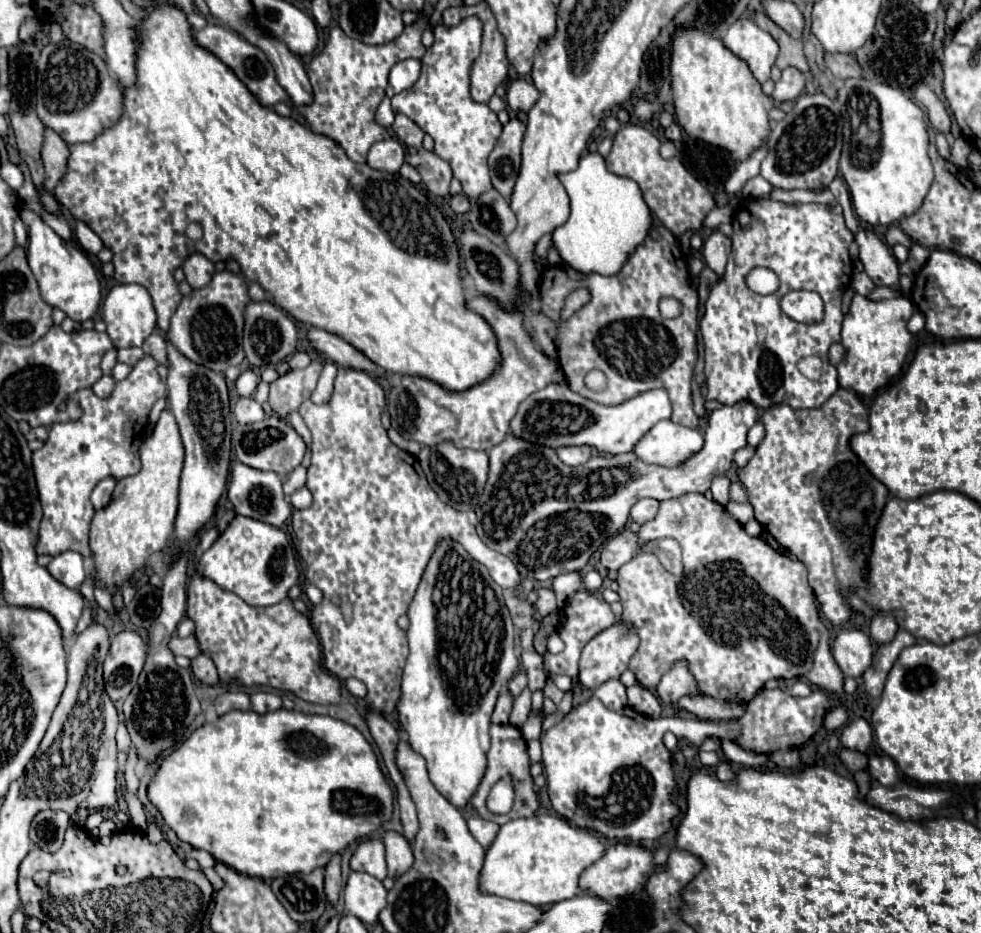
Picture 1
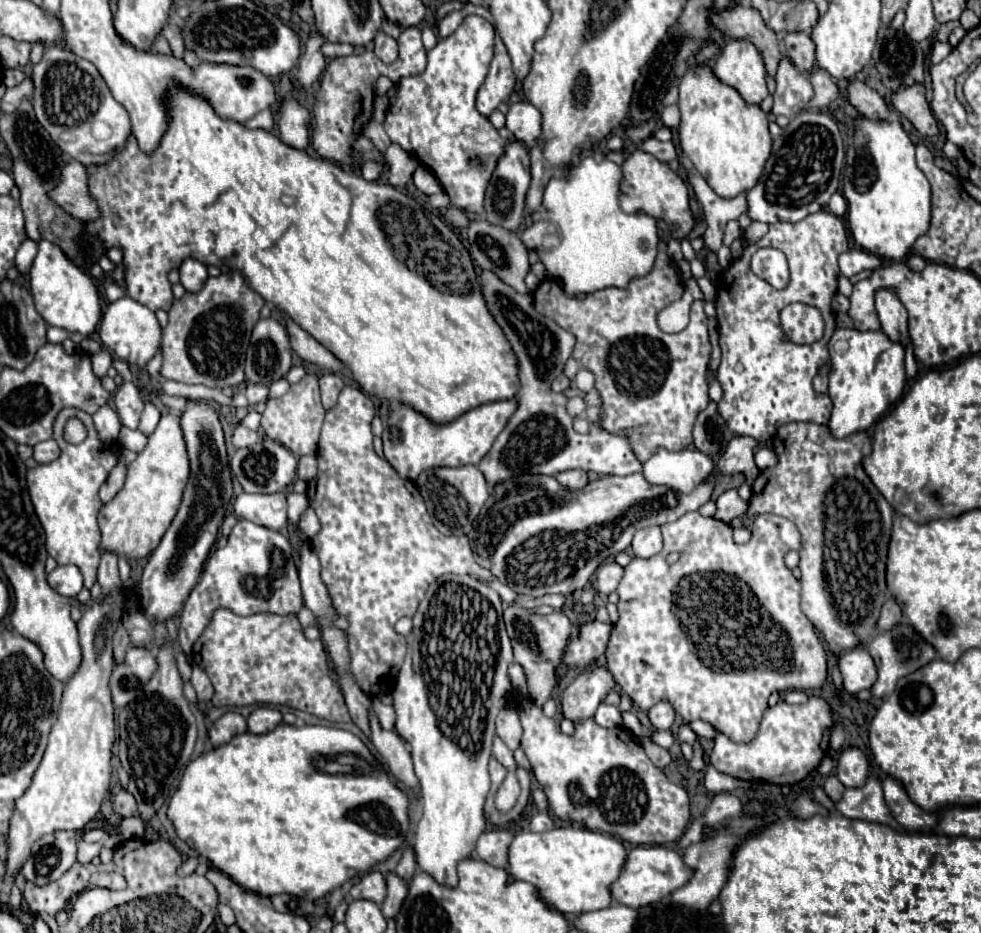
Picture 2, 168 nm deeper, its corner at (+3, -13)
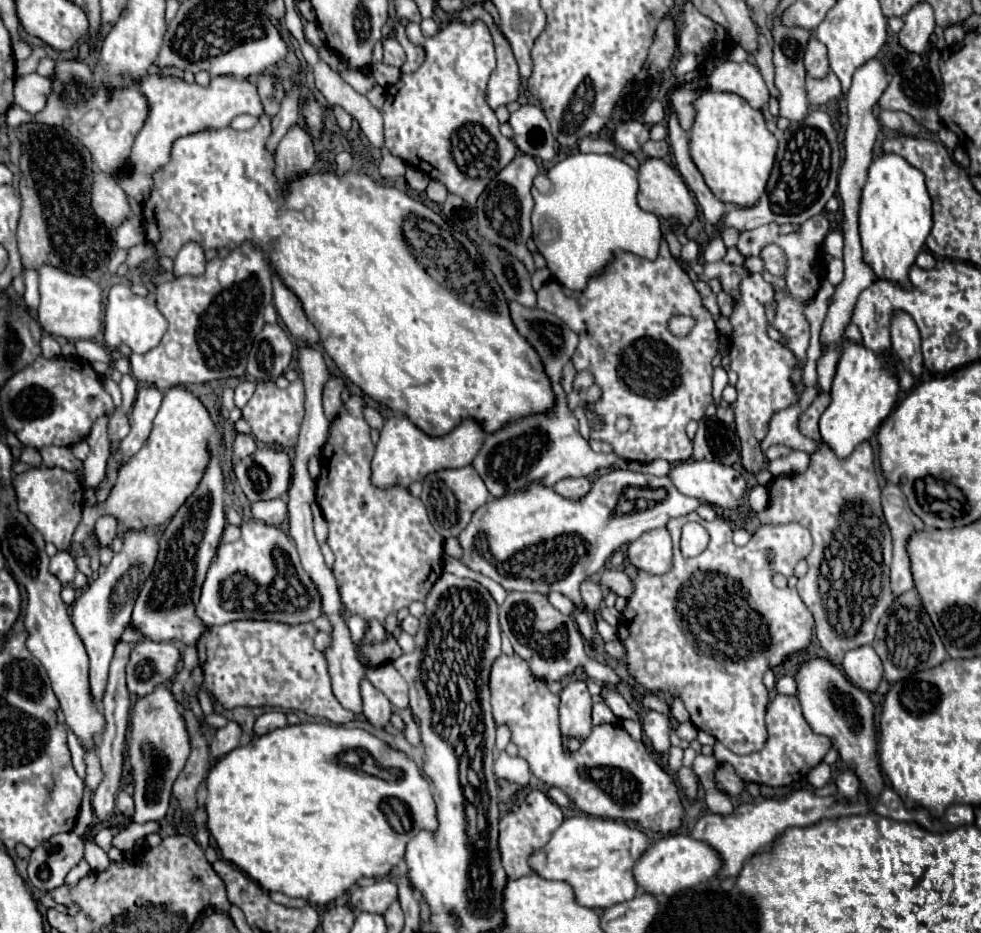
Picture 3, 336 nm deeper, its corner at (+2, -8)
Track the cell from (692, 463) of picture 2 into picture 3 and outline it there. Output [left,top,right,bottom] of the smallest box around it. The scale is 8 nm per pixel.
[669,460,747,510]

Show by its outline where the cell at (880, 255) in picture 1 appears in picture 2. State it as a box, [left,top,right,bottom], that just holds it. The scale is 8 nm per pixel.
[874,289,908,345]

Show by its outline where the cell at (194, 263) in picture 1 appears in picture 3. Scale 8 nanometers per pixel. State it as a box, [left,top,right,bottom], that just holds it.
[173,242,205,276]

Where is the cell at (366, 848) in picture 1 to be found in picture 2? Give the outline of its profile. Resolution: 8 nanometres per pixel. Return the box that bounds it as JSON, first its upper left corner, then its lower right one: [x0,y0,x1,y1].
[350,871,386,903]

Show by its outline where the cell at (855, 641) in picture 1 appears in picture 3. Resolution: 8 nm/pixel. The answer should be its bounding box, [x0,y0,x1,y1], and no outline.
[841,646,883,692]

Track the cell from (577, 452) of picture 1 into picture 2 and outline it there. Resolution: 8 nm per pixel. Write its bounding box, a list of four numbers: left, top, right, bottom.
[556,469,588,489]

